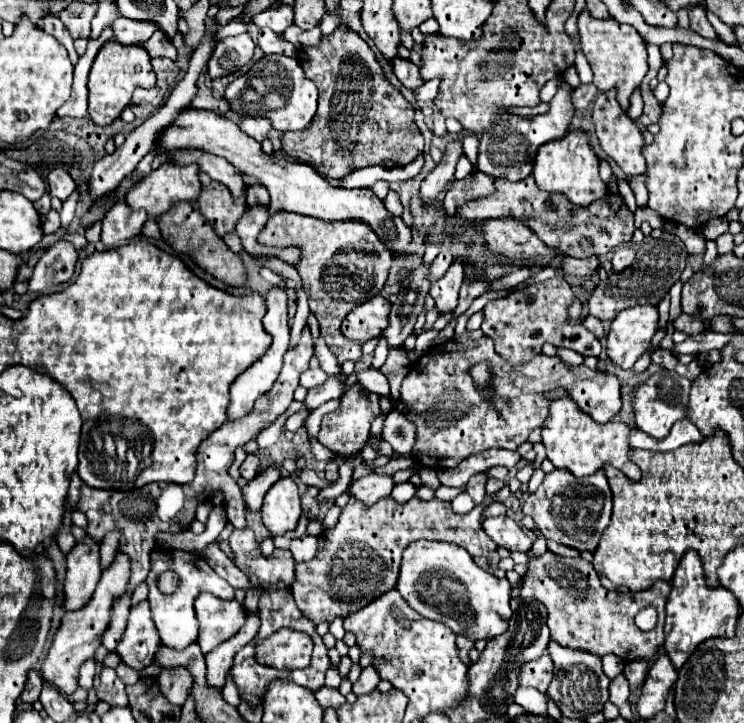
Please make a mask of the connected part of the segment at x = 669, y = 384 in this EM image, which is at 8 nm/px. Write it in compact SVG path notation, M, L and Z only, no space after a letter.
M656 372L650 376L646 384L636 390L634 396L634 412L636 412L636 426L646 432L648 436L662 440L670 434L674 422L686 418L686 402L690 396L690 380L674 374L674 372Z

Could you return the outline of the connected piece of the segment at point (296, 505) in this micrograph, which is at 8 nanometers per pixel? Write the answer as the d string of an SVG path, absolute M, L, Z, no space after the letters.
M280 478L266 494L262 506L262 520L266 530L276 534L286 534L296 530L300 520L300 494L298 486L290 478Z

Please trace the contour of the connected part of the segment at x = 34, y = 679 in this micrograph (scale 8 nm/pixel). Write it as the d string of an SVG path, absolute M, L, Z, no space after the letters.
M30 670L30 672L28 672L26 686L24 686L24 692L20 694L20 700L32 704L32 702L38 700L40 690L42 690L42 678L40 678L40 672L38 672L38 670Z

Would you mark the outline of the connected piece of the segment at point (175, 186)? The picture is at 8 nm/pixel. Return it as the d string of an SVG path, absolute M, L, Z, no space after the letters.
M160 164L158 170L152 170L142 182L138 182L138 186L134 186L128 194L126 194L126 204L130 206L130 210L146 210L150 216L158 218L162 214L166 214L174 204L178 202L190 202L194 204L200 192L200 182L198 182L198 166L190 164L186 168L178 168L174 164Z

